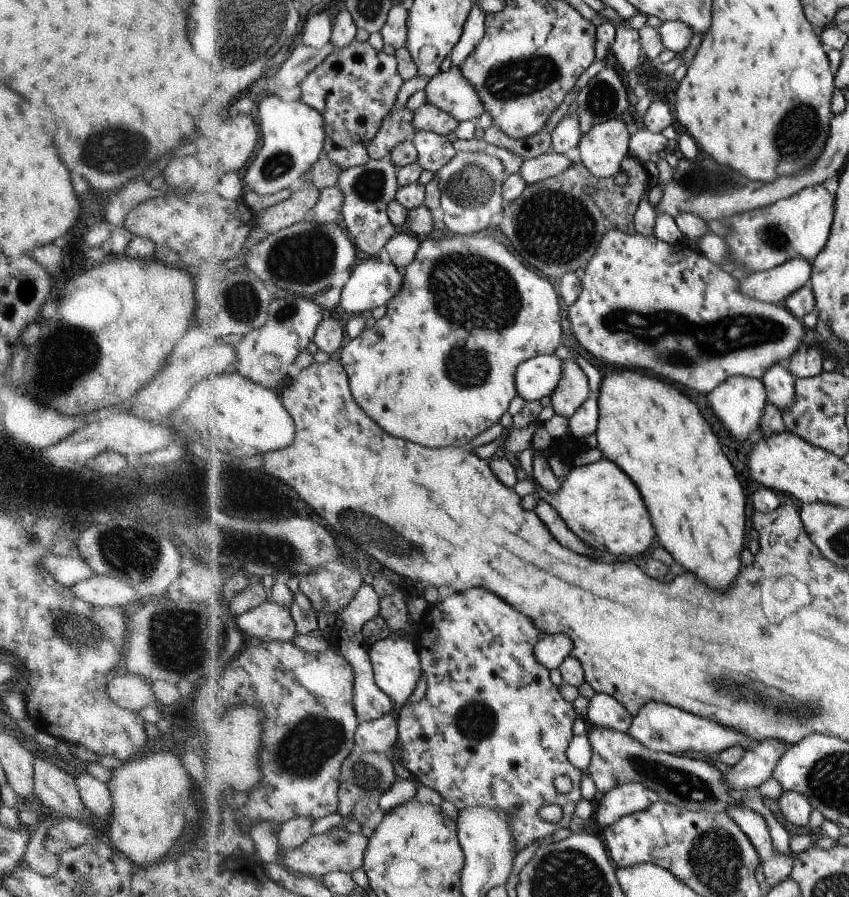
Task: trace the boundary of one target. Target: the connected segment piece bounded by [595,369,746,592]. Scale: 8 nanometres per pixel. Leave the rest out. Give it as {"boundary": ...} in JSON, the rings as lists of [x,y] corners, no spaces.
{"boundary":[[[638,369],[613,370],[603,376],[597,392],[597,403],[599,408],[599,421],[595,430],[597,446],[603,457],[619,465],[635,481],[639,491],[644,494],[644,500],[650,509],[656,532],[660,532],[660,544],[672,554],[672,558],[676,558],[678,564],[682,564],[690,572],[696,572],[700,576],[700,580],[704,580],[708,586],[720,590],[720,592],[726,590],[726,588],[729,589],[740,576],[740,572],[742,572],[740,568],[740,552],[744,548],[744,534],[746,534],[746,496],[742,492],[742,486],[740,486],[740,482],[736,478],[736,472],[734,472],[732,464],[728,462],[728,458],[722,452],[718,436],[712,432],[712,426],[700,414],[700,408],[684,392],[680,392],[675,385],[662,382],[658,378],[653,378],[650,373],[639,371]]]}

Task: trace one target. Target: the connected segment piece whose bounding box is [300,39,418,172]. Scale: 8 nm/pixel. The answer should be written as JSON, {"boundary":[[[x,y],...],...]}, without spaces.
{"boundary":[[[356,39],[348,46],[334,51],[334,54],[329,56],[324,64],[311,72],[310,76],[300,84],[302,88],[300,99],[324,113],[328,131],[325,148],[328,157],[341,165],[342,172],[371,161],[368,142],[380,132],[383,122],[396,107],[398,94],[404,86],[404,81],[412,80],[416,76],[418,76],[418,63],[407,46],[397,49],[396,54],[388,54],[386,50],[377,50],[368,41],[362,42]]]}

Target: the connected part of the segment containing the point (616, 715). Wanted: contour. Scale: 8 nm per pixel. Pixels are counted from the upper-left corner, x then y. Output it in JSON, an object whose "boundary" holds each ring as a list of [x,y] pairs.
{"boundary":[[[596,693],[588,705],[585,720],[588,725],[604,727],[627,732],[633,721],[633,716],[608,693]]]}

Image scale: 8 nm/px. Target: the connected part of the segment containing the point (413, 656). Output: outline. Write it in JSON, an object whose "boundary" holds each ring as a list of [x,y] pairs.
{"boundary":[[[394,635],[372,644],[371,657],[375,666],[376,682],[386,694],[394,699],[396,708],[401,710],[414,696],[414,692],[420,684],[420,678],[422,678],[422,674],[425,674],[419,646],[410,639]]]}

